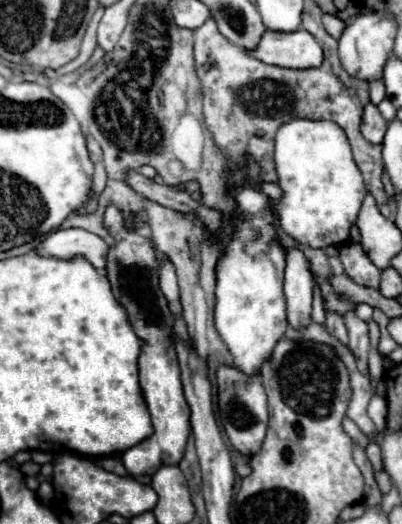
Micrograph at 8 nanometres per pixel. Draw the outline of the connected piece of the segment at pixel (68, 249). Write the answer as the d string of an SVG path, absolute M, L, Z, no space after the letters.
M70 228L70 230L54 230L50 232L38 246L38 252L54 258L74 258L84 256L96 270L106 268L108 242L88 230Z

